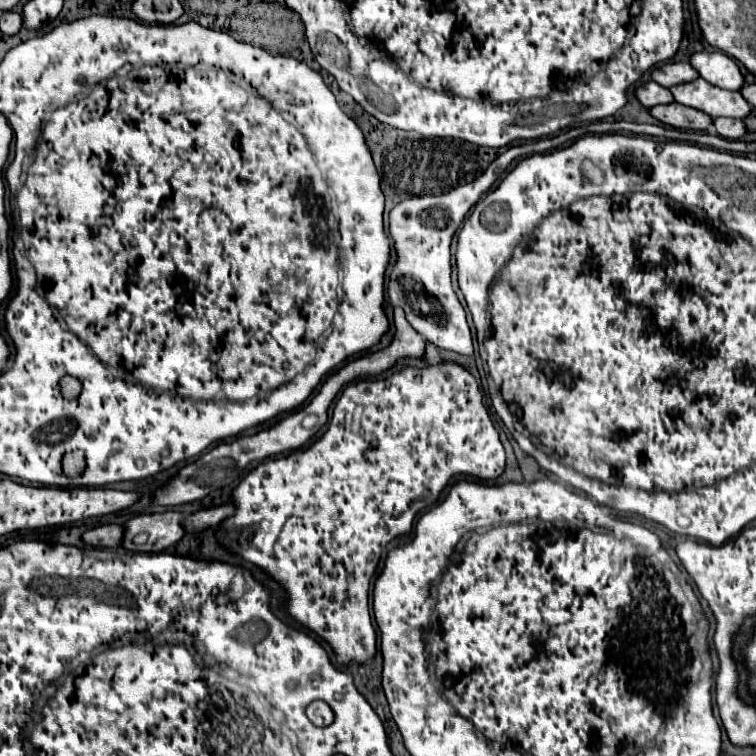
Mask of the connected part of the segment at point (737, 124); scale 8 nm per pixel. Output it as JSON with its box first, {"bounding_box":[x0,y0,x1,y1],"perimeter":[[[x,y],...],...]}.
{"bounding_box":[713,117,745,139],"perimeter":[[[719,117],[719,119],[713,119],[713,127],[715,127],[717,135],[721,135],[725,139],[739,139],[745,135],[745,125],[741,119]]]}

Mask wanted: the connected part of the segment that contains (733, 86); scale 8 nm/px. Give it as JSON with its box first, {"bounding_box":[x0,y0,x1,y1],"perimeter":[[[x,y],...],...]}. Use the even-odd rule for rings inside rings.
{"bounding_box":[689,51,743,91],"perimeter":[[[701,51],[689,57],[689,63],[699,71],[699,77],[707,83],[727,89],[739,91],[743,87],[743,75],[739,73],[737,63],[721,51]]]}

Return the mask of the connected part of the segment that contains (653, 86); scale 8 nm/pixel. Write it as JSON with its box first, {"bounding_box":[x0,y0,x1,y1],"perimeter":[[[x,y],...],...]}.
{"bounding_box":[635,81,673,107],"perimeter":[[[647,81],[643,85],[639,85],[635,89],[635,97],[639,99],[639,103],[643,107],[655,107],[655,105],[661,105],[661,103],[671,103],[673,101],[673,95],[669,93],[667,87],[661,87],[653,81]]]}

